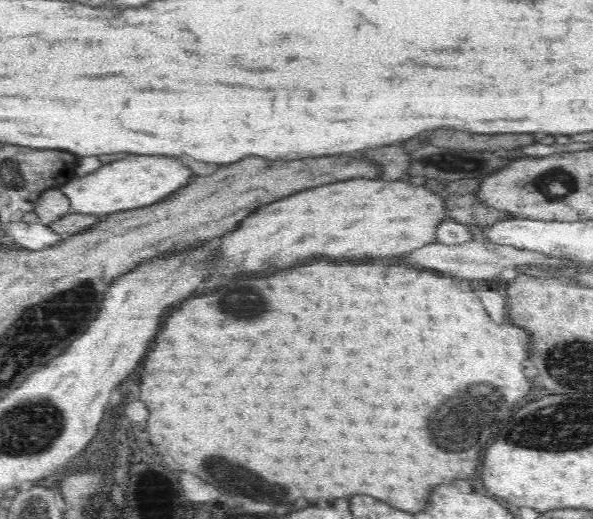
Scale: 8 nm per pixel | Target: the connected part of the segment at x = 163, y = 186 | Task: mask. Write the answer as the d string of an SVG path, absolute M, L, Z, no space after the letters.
M131 156L109 166L100 166L83 177L74 176L60 186L61 192L70 202L73 214L99 214L106 216L119 211L143 208L165 199L171 192L179 190L191 176L191 170L179 164L173 156Z

